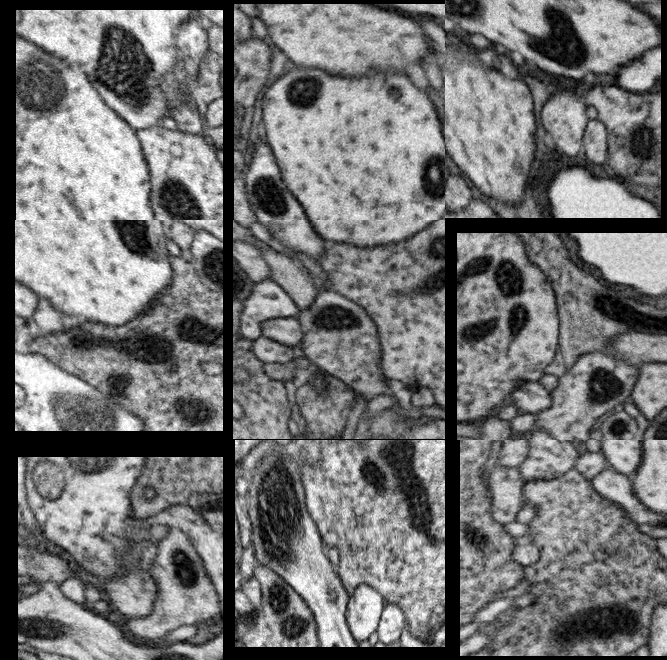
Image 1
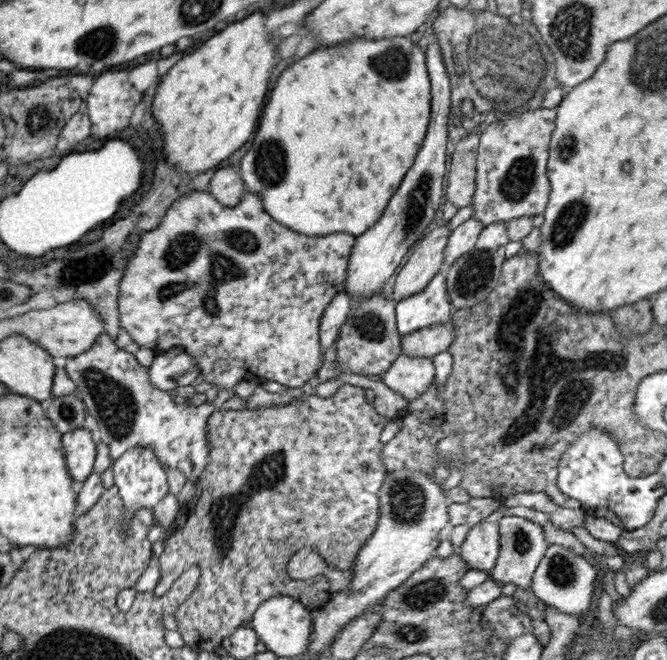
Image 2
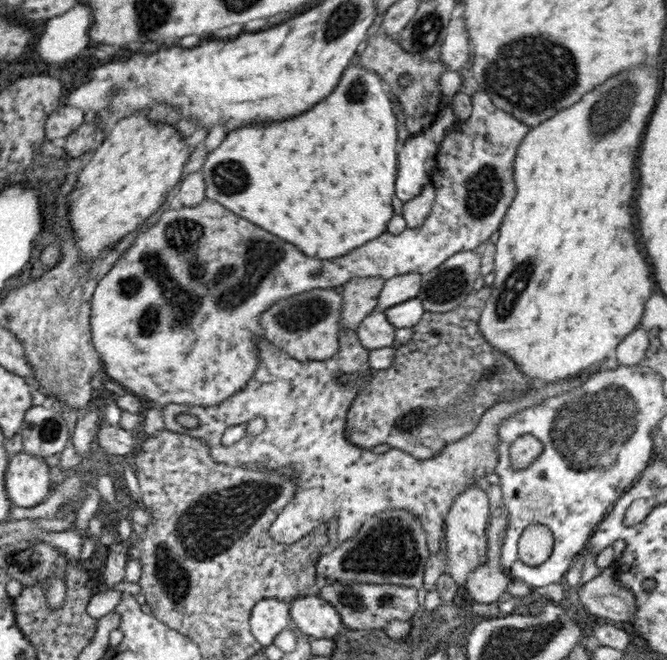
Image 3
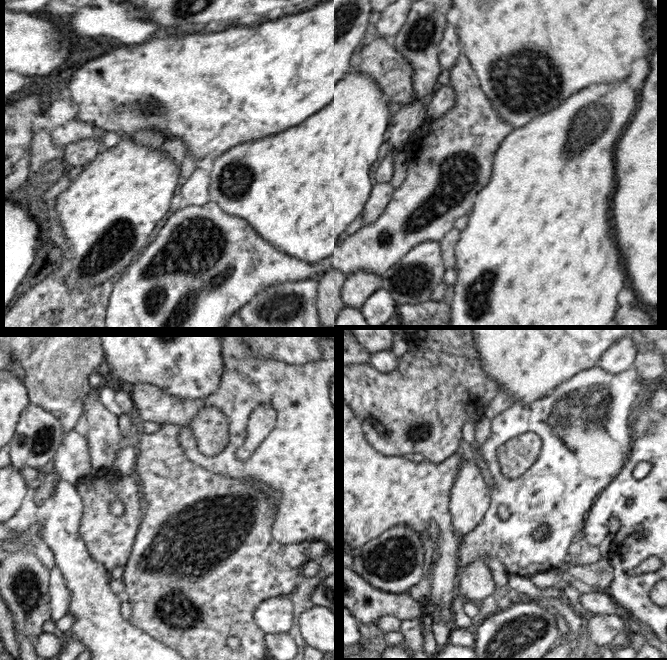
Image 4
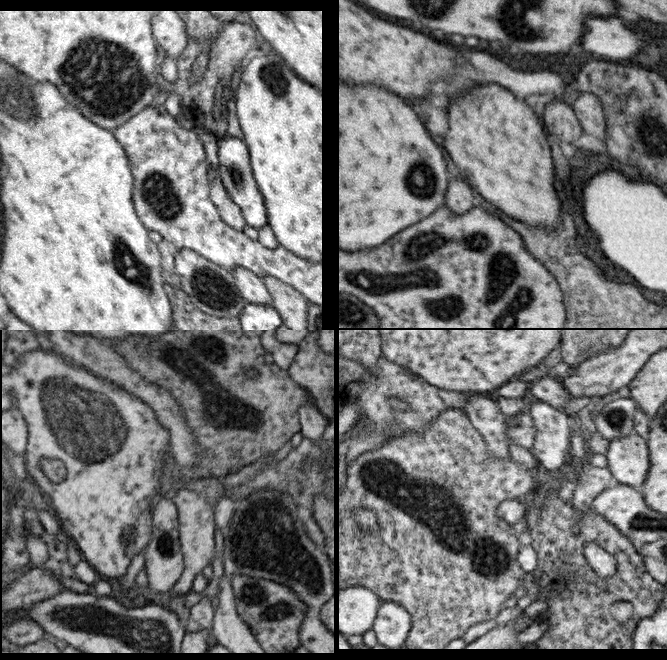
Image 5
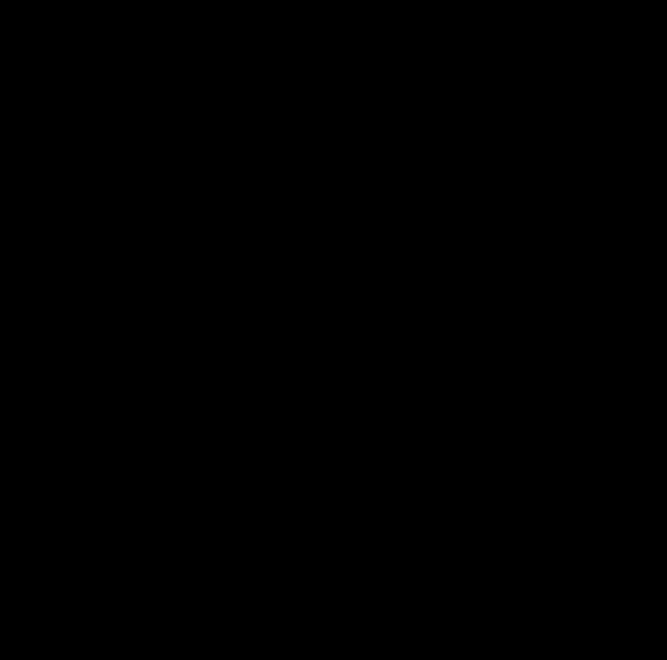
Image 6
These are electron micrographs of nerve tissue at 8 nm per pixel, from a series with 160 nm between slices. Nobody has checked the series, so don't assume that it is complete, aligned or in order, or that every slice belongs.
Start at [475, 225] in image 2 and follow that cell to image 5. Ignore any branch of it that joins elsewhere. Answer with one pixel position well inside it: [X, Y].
[254, 290]

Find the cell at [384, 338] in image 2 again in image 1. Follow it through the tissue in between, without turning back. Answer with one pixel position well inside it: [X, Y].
[340, 337]

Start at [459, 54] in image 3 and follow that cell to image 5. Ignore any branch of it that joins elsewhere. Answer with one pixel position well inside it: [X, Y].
[170, 32]

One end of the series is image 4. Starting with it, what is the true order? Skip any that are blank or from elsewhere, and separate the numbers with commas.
4, 3, 5, 1, 2

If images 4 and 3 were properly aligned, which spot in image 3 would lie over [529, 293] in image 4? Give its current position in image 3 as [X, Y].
[547, 300]

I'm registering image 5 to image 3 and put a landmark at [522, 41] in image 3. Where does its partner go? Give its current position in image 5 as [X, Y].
[120, 52]

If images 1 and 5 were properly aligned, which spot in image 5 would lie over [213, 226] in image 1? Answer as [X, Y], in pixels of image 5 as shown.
[183, 236]

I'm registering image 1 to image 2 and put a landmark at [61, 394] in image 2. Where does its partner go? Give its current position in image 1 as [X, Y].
[624, 409]

